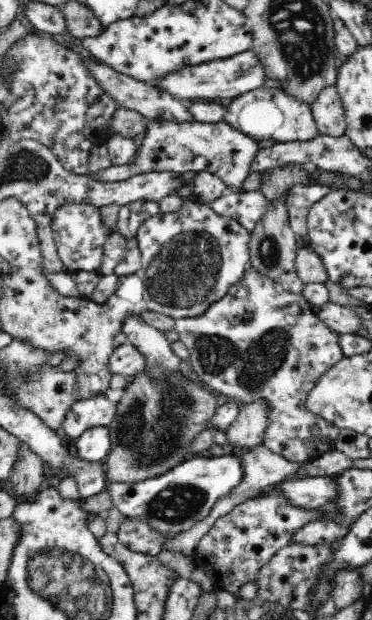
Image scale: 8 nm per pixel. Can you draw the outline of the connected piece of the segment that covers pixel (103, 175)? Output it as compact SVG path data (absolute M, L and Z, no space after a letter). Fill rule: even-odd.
M148 120L146 132L143 134L142 144L138 147L135 161L124 166L111 166L99 169L97 172L85 173L87 178L95 182L118 182L147 173L147 171L173 171L177 173L209 171L218 175L229 190L233 190L243 183L249 175L251 164L260 150L256 138L245 135L227 122L201 123L194 122L175 123L157 122Z

